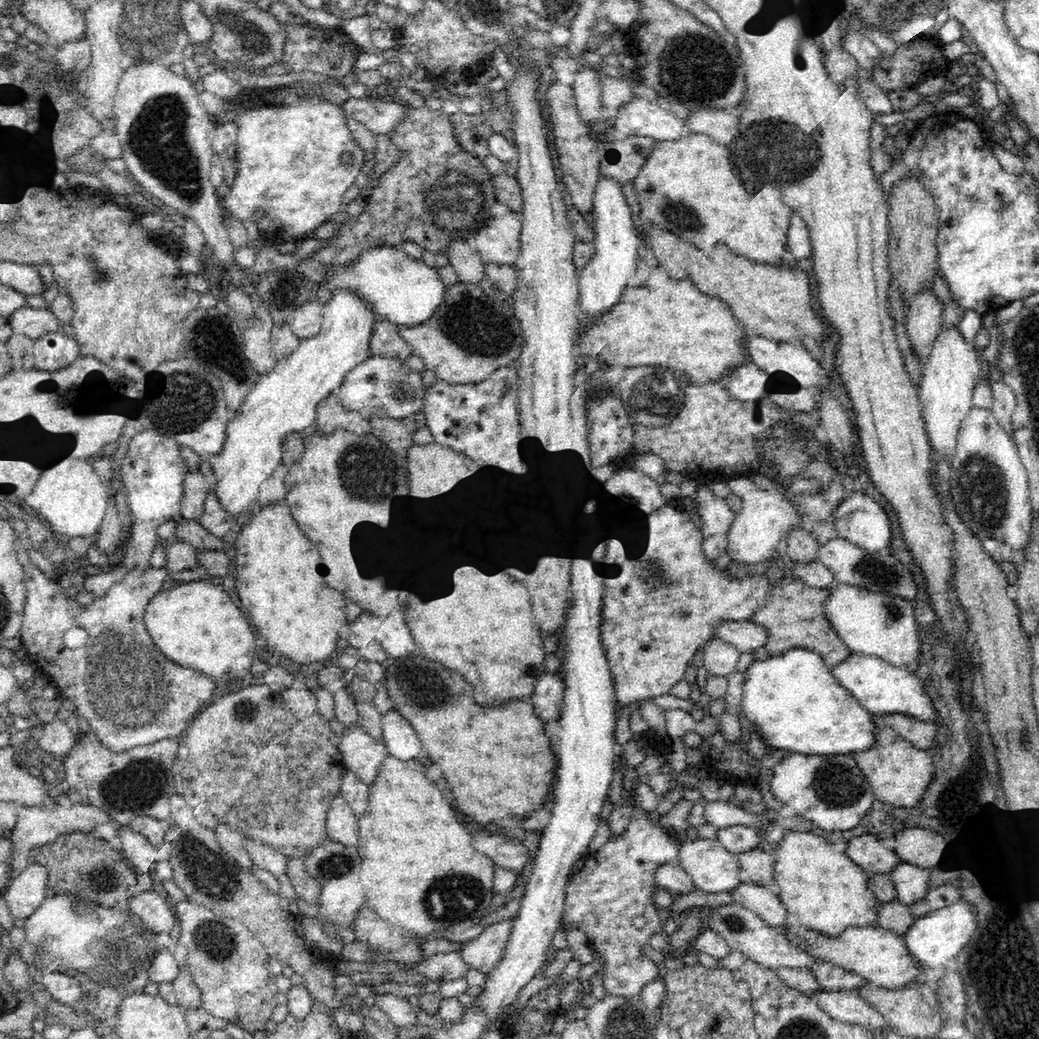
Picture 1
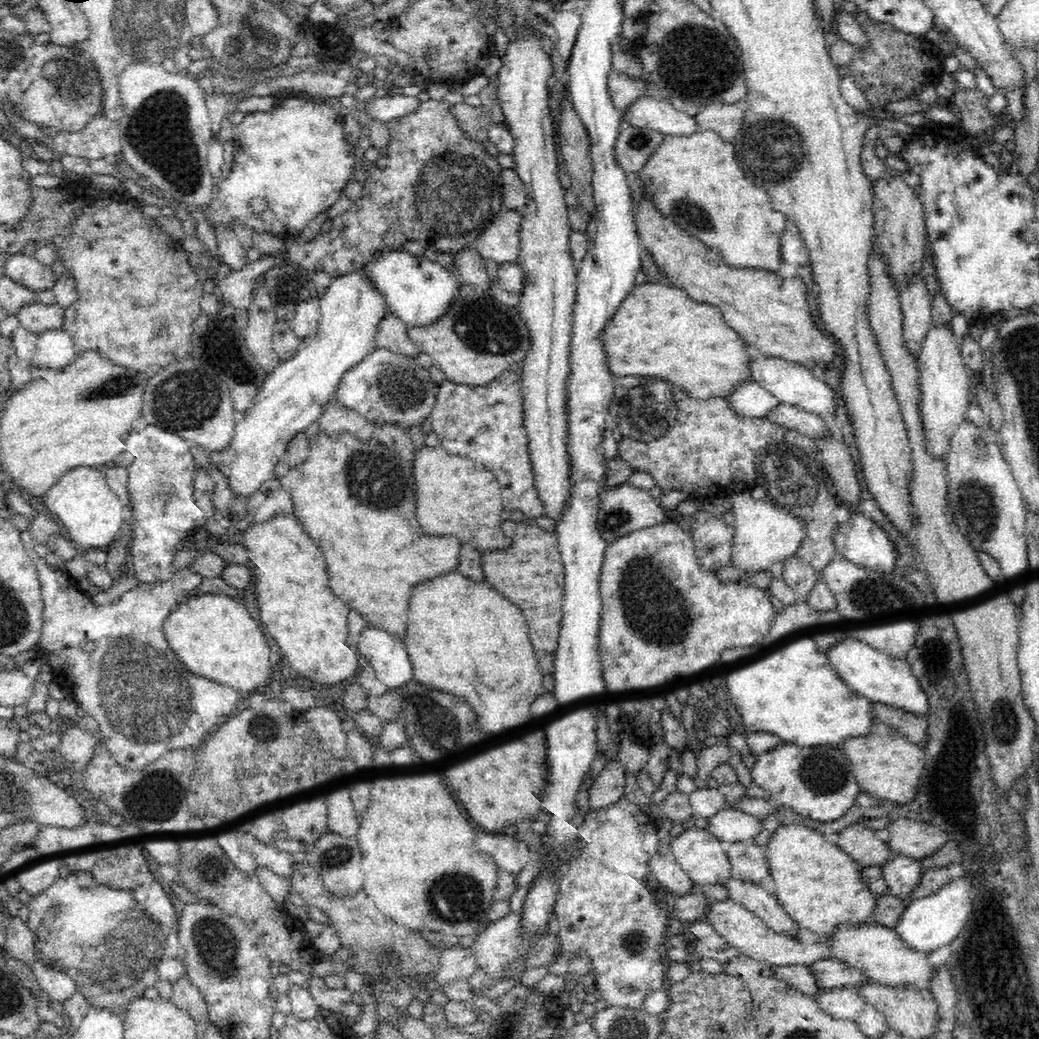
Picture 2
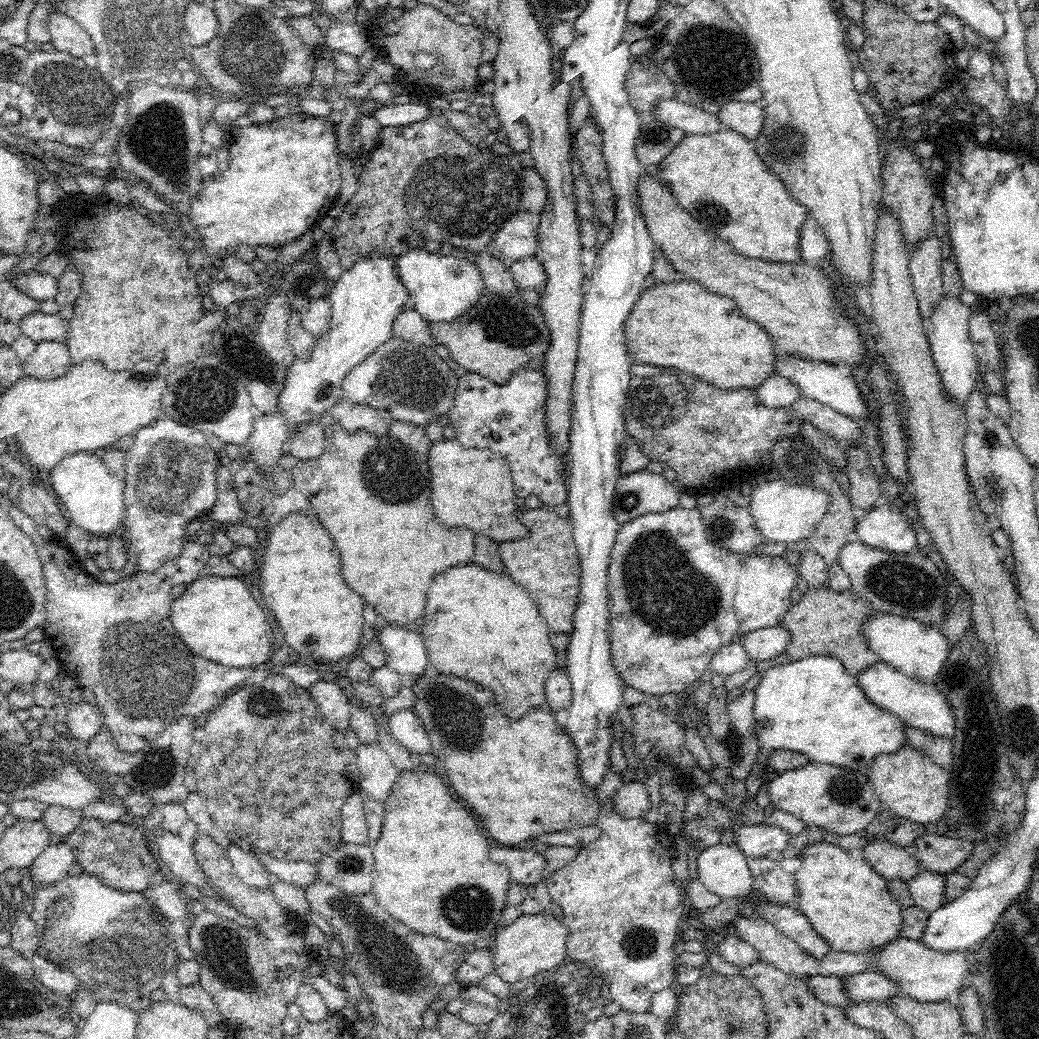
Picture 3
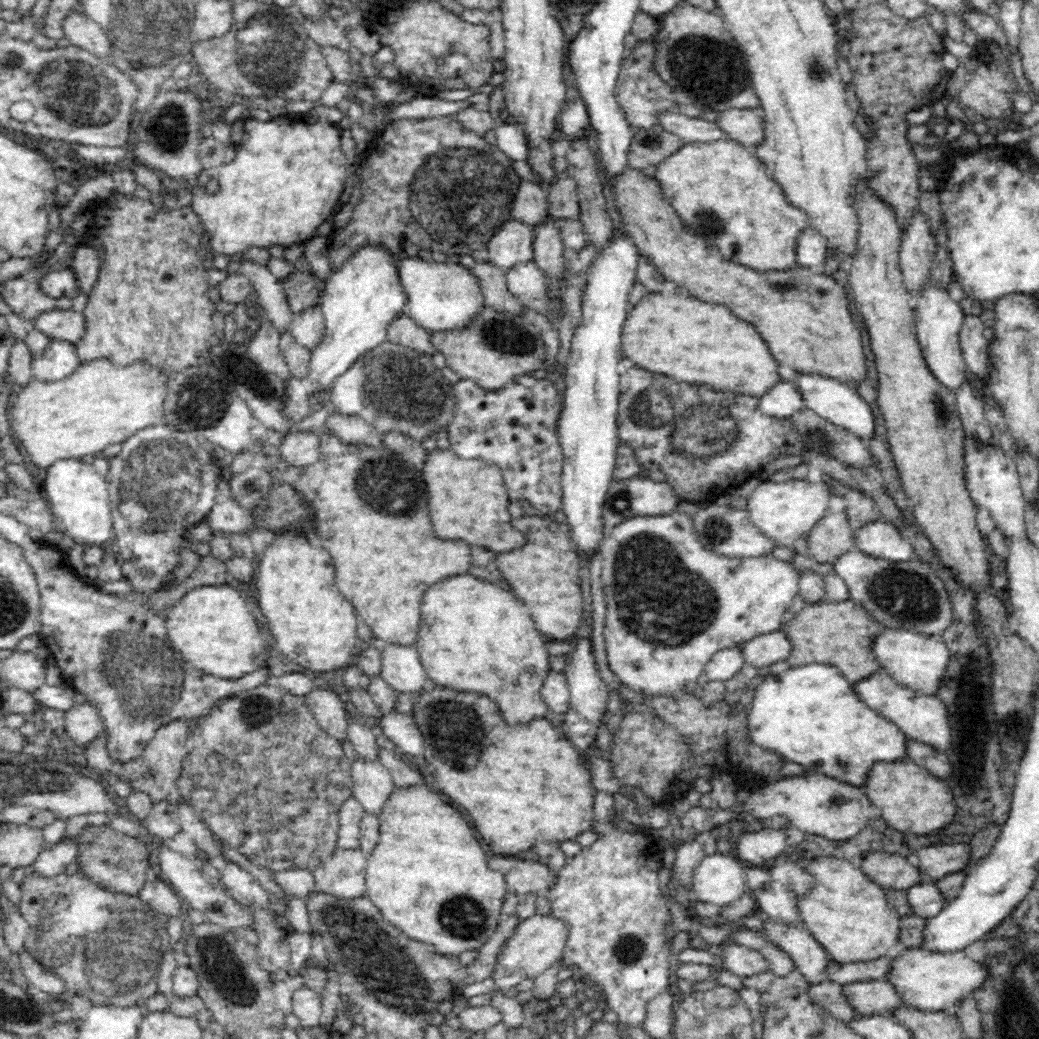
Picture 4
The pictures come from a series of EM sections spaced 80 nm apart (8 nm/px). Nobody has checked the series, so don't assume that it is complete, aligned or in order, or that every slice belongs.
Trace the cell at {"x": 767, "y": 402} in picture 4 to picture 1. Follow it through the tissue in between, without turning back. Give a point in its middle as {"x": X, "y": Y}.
{"x": 749, "y": 384}

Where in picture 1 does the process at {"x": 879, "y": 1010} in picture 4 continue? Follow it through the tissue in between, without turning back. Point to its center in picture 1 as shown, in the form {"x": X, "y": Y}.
{"x": 832, "y": 979}

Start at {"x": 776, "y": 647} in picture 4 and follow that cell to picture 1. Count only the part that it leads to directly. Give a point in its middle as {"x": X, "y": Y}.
{"x": 748, "y": 637}

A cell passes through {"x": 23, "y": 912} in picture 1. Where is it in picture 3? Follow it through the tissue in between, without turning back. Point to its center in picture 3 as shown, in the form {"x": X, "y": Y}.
{"x": 53, "y": 864}

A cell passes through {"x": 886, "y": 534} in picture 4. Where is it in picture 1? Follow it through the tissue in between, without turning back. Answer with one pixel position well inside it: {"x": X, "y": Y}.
{"x": 860, "y": 520}

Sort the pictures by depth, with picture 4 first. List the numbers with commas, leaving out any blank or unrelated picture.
4, 3, 2, 1

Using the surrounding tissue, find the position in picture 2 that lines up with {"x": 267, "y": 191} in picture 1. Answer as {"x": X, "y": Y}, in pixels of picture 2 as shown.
{"x": 268, "y": 184}

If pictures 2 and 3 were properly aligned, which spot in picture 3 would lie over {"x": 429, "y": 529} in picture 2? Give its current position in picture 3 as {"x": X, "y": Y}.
{"x": 441, "y": 515}

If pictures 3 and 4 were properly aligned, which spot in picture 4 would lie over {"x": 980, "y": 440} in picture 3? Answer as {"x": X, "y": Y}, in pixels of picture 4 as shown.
{"x": 971, "y": 446}

